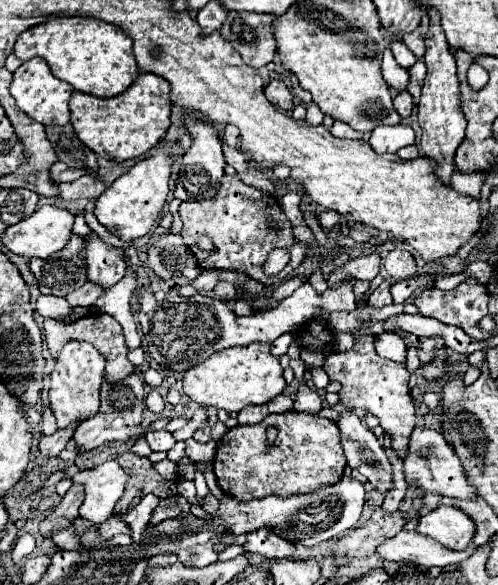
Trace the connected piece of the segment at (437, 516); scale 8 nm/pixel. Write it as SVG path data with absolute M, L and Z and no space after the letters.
M439 506L433 512L419 518L417 532L429 536L451 550L463 550L469 546L475 524L471 518L455 506Z

